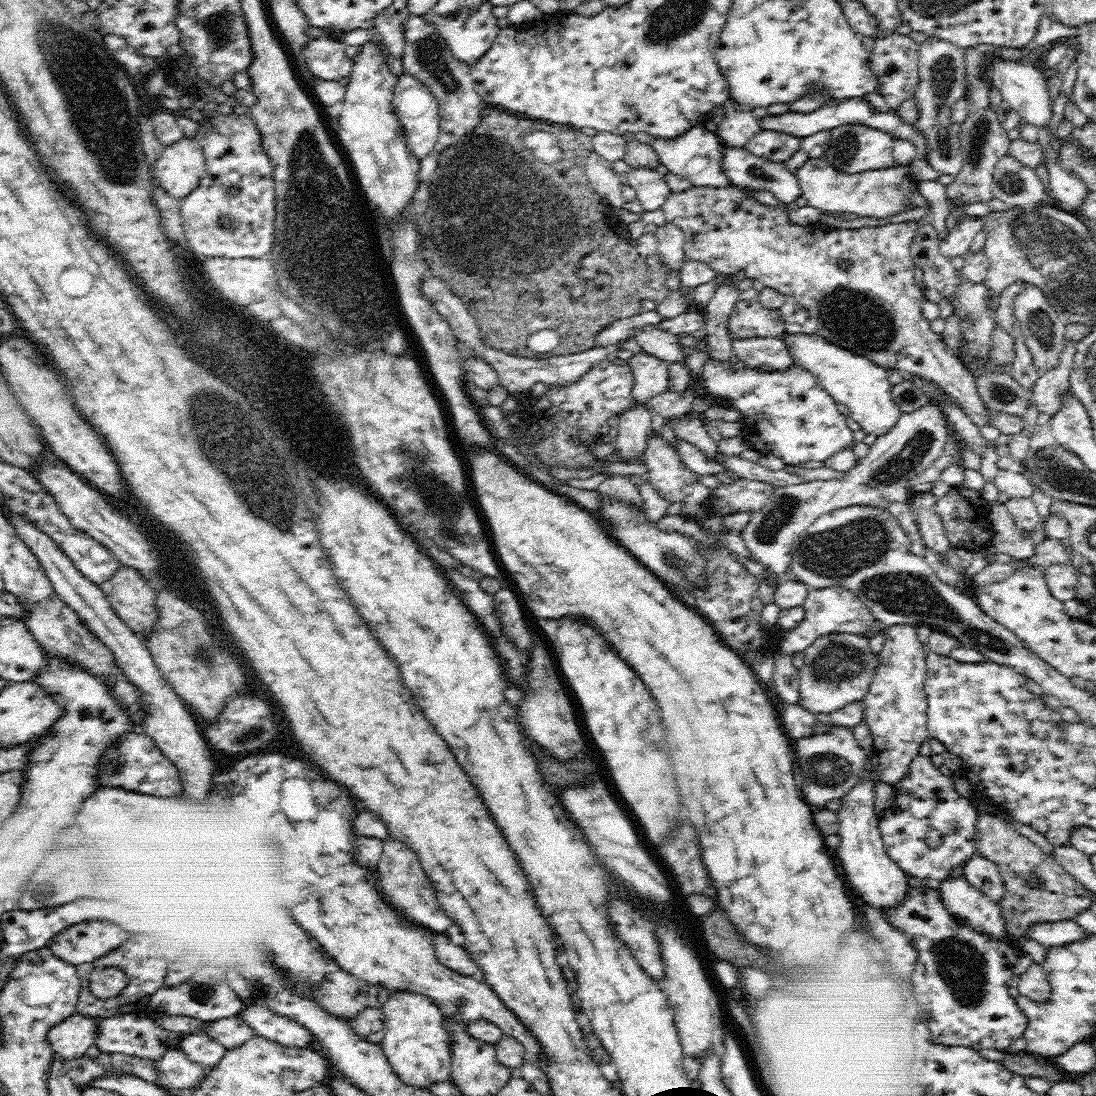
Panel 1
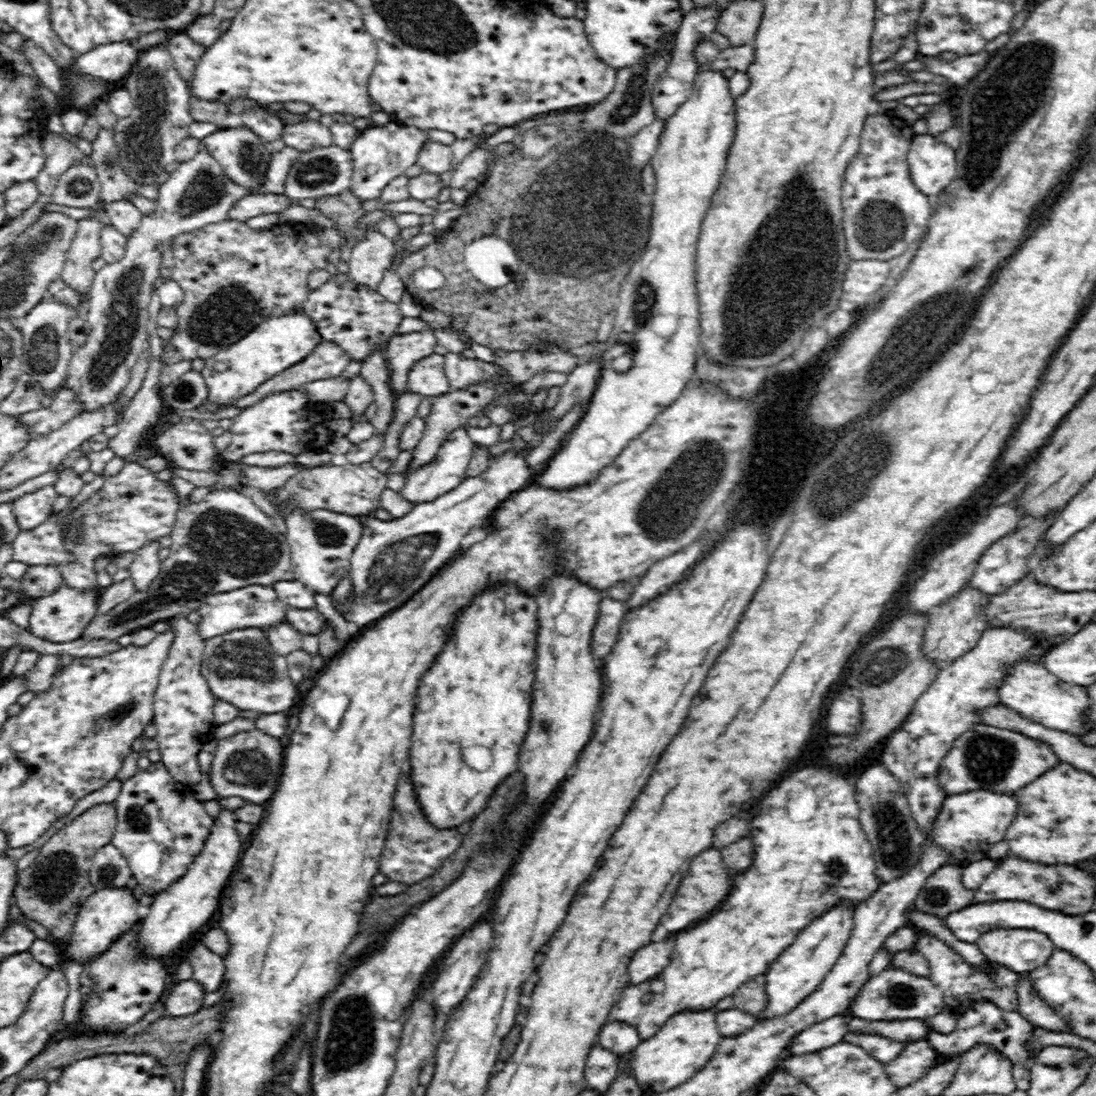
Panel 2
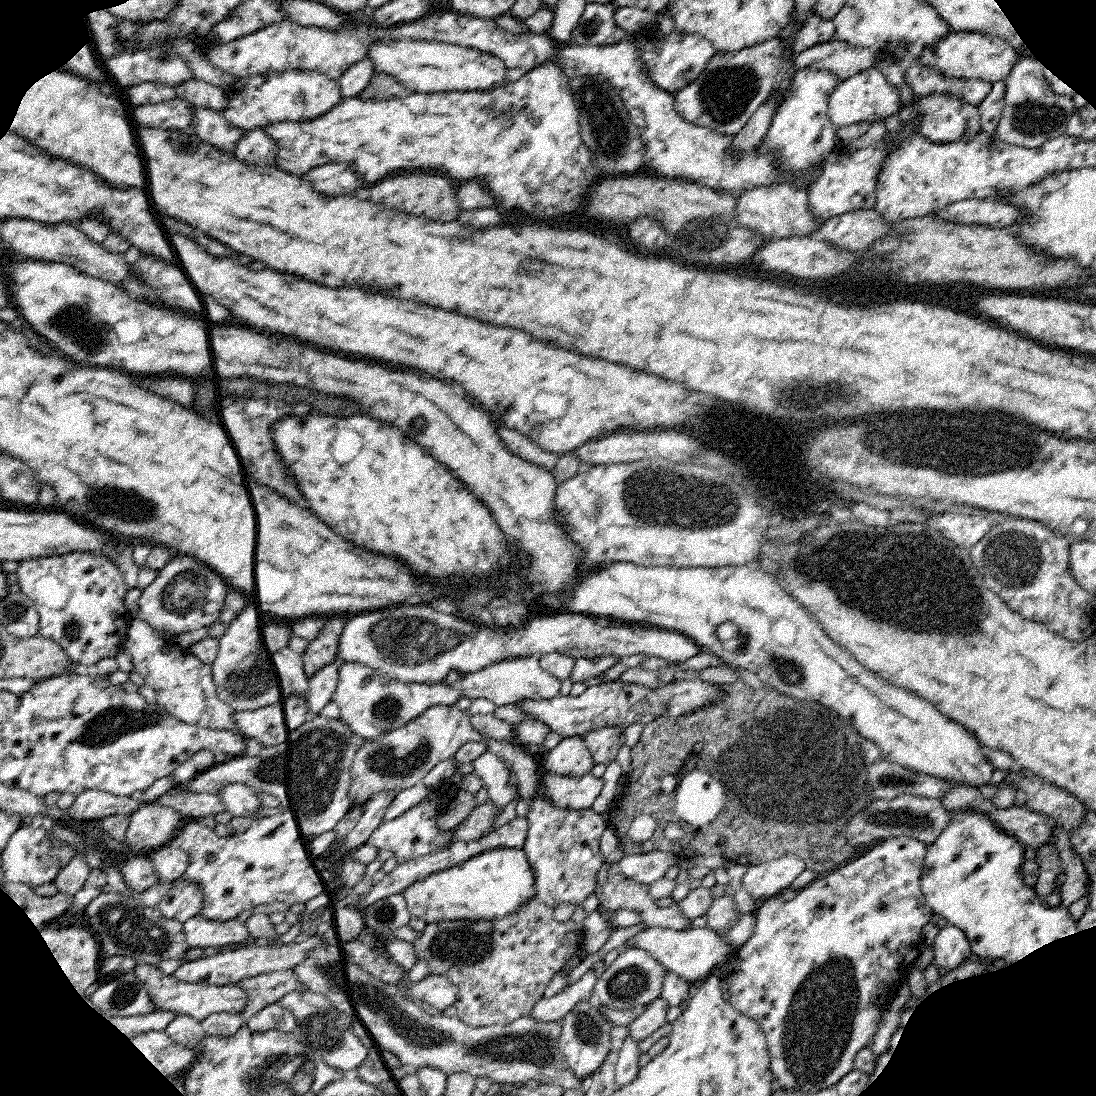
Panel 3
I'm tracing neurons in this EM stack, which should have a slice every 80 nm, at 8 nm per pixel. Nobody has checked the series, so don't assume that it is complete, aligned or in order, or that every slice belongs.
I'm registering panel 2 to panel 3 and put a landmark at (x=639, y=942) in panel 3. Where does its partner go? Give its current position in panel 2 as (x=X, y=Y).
(x=348, y=196)

